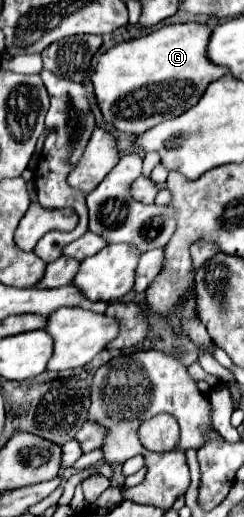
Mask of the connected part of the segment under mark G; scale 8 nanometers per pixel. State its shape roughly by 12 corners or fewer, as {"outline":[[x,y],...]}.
{"outline":[[212,29],[118,43],[90,73],[104,119],[142,135],[228,73]]}

